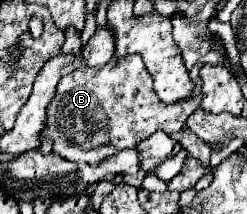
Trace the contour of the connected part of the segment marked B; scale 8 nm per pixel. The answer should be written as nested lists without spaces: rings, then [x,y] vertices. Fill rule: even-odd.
[[[221,39],[220,47],[210,50],[190,70],[189,76],[197,88],[197,94],[187,100],[163,104],[153,92],[153,78],[147,72],[139,54],[127,54],[123,58],[111,58],[101,68],[77,68],[75,72],[59,80],[55,100],[47,106],[47,124],[41,132],[41,140],[51,138],[53,152],[71,162],[101,164],[105,158],[121,152],[123,148],[135,148],[139,140],[147,140],[153,132],[163,130],[167,134],[179,132],[187,118],[195,112],[202,100],[201,66],[206,63],[223,64],[226,51]]]

